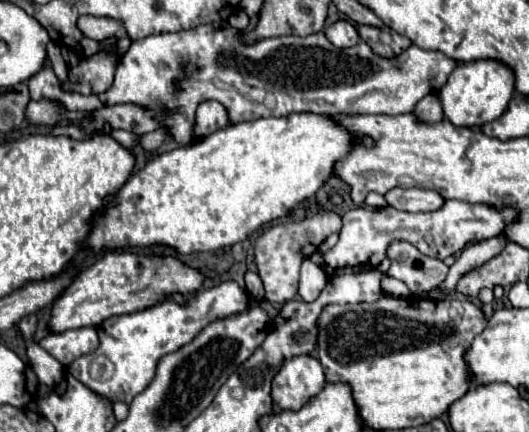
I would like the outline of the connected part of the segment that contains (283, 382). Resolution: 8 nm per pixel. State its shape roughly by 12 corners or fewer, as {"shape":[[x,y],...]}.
{"shape":[[315,356],[283,360],[273,402],[299,410],[325,384]]}

